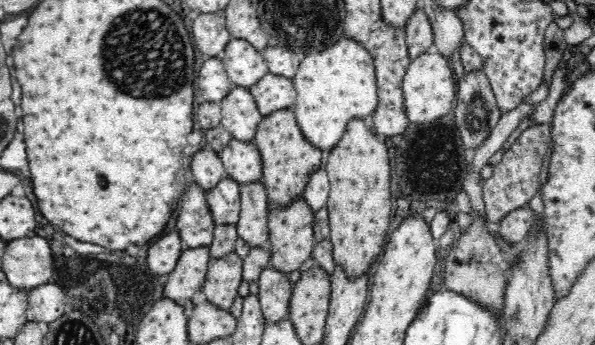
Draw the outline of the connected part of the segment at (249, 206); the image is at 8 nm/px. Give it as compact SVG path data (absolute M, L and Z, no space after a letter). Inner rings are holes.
M242 183L240 187L240 217L236 224L238 237L251 247L269 244L268 213L270 203L264 184Z

